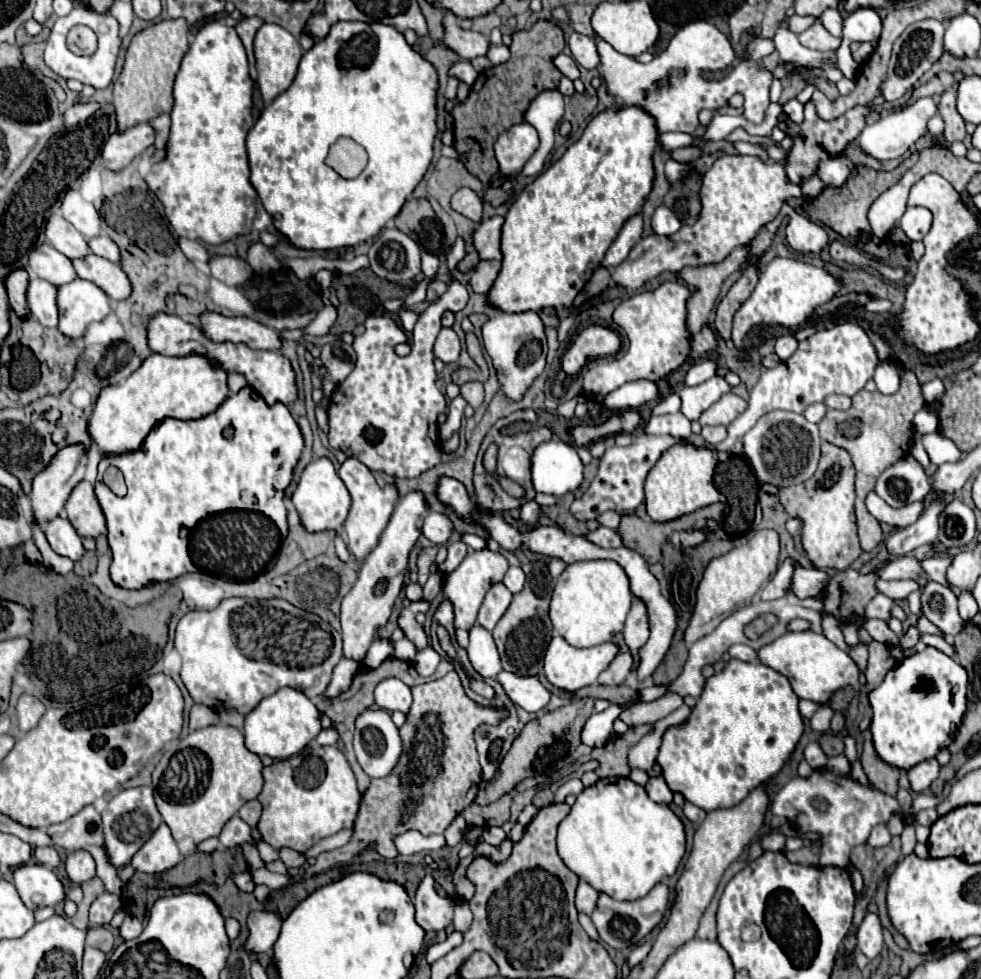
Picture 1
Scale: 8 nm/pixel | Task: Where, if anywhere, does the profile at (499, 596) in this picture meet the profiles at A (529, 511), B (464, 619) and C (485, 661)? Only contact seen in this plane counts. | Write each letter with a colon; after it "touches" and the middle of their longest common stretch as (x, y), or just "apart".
A: apart
B: touches (482, 600)
C: touches (484, 627)

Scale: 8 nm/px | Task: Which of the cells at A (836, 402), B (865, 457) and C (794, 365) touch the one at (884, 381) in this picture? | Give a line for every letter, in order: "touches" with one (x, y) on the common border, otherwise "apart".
A: apart
B: touches (893, 392)
C: touches (874, 369)

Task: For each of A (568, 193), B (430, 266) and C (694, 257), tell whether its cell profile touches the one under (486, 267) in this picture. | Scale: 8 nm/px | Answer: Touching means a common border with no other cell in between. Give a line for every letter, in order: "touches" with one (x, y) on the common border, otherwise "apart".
A: touches (495, 278)
B: apart
C: apart

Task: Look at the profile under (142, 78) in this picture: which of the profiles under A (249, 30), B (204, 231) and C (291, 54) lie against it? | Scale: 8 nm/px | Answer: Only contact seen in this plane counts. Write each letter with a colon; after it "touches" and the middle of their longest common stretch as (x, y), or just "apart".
A: apart
B: touches (175, 76)
C: apart

